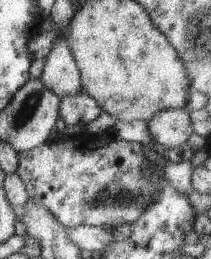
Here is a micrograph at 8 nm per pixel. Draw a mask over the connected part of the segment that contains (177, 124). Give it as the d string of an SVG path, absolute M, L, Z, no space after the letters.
M170 108L155 113L147 121L147 128L153 141L167 149L184 145L194 133L191 117L184 108Z

